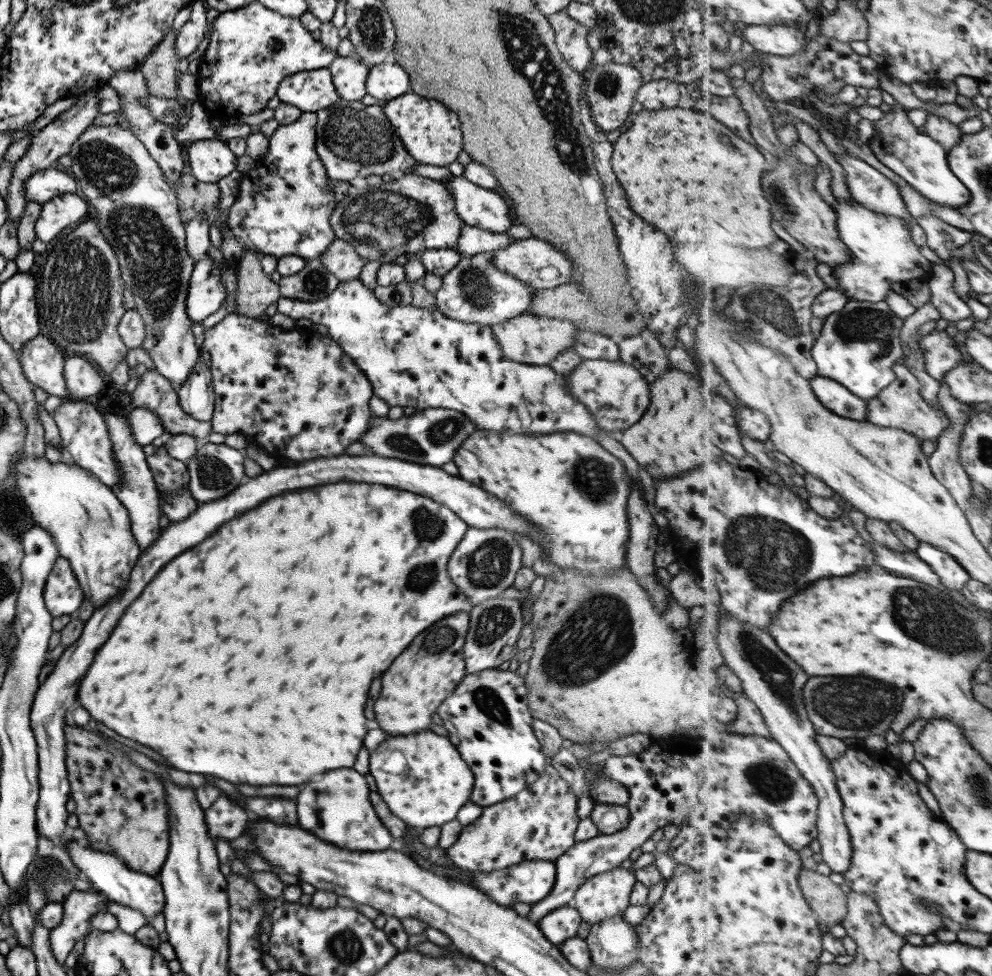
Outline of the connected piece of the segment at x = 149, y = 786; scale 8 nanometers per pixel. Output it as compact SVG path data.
M65 725L63 727L63 732L66 741L64 745L64 766L66 767L66 778L70 789L70 797L75 801L76 805L74 814L77 816L77 821L79 821L78 827L85 833L87 847L91 847L91 849L99 852L115 855L115 857L119 857L119 859L121 859L127 867L131 868L131 870L157 878L158 872L161 870L163 862L165 862L165 857L167 856L167 850L169 848L168 814L171 811L168 811L168 805L165 799L165 789L163 789L160 782L156 780L155 775L151 772L140 770L135 763L128 760L122 753L119 753L119 750L113 749L112 746L103 739L103 736L97 736L95 732L87 732L87 730L83 730L77 725Z

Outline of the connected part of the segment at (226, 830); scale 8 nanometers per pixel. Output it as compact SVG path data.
M216 798L215 802L204 811L204 822L207 824L207 834L211 840L227 840L237 838L245 833L247 812L239 806L231 806L228 798Z

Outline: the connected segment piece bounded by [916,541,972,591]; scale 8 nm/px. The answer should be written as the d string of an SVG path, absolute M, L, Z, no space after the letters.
M920 541L916 553L941 577L943 585L952 591L961 591L970 582L971 575L955 556L936 548L933 544Z

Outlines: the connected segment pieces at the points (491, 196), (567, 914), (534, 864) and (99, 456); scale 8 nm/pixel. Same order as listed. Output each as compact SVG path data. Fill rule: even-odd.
M462 174L441 182L455 202L457 216L466 225L505 233L507 227L514 223L505 197L499 191L481 188L465 180Z
M570 904L541 916L536 925L551 944L559 946L565 940L576 936L579 922L580 916Z
M521 861L502 869L487 872L468 871L472 884L470 888L479 890L497 904L511 907L517 902L525 904L539 903L545 898L554 884L555 867L554 862L549 861Z
M63 400L62 404L52 413L52 417L60 433L61 446L75 465L87 469L105 486L115 486L121 482L119 463L113 455L107 425L105 425L102 415L97 412L93 400Z

